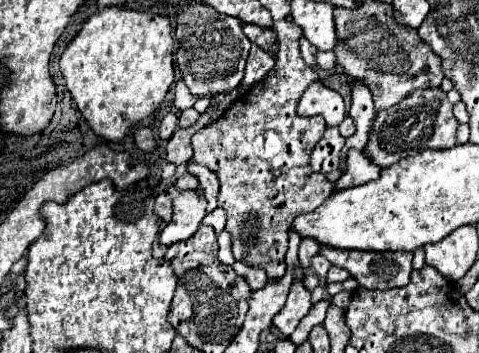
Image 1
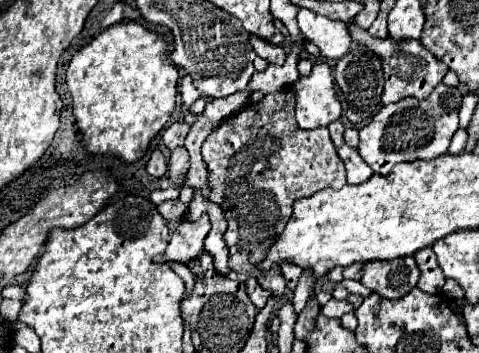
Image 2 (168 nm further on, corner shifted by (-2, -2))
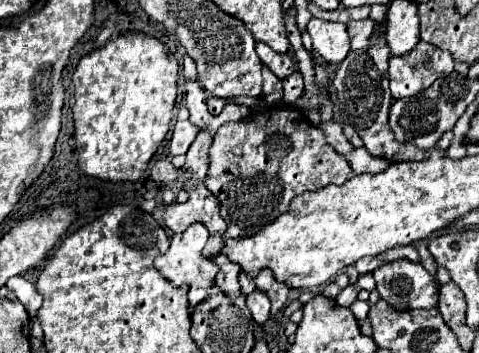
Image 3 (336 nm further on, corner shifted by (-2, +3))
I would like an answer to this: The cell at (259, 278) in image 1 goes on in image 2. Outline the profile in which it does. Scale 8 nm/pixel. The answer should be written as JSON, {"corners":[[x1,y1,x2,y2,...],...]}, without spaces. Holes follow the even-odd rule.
{"corners":[[249,279,245,285,247,285,247,295,249,295,251,303,253,303,257,309,263,309,265,303,269,301,269,297,271,297,271,291,261,289,259,283,255,283,255,279]]}

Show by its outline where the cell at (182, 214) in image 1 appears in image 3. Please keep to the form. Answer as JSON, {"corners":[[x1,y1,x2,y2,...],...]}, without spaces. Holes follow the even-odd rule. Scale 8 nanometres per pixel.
{"corners":[[193,222,185,232,179,232,179,234,173,234,171,238,171,246,167,250,167,254,155,258,155,268,165,276,169,278,175,286,187,286,189,288,189,304,195,306,199,304,203,298,207,298,207,290,209,286,215,282,215,274,219,272,217,264,213,264,211,260,205,260,201,250,205,246,209,238,209,230,199,224,199,222]]}

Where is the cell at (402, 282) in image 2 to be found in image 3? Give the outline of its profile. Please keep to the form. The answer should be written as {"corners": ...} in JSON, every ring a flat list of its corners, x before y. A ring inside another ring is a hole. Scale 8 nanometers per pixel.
{"corners":[[407,258,387,262,373,272,377,290,395,310,437,306,437,286,429,272]]}

